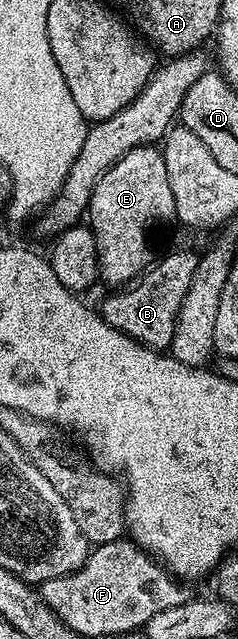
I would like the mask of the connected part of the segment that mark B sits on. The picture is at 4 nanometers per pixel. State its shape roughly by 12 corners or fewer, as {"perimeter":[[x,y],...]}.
{"perimeter":[[170,251],[100,306],[108,325],[169,348],[199,256]]}

